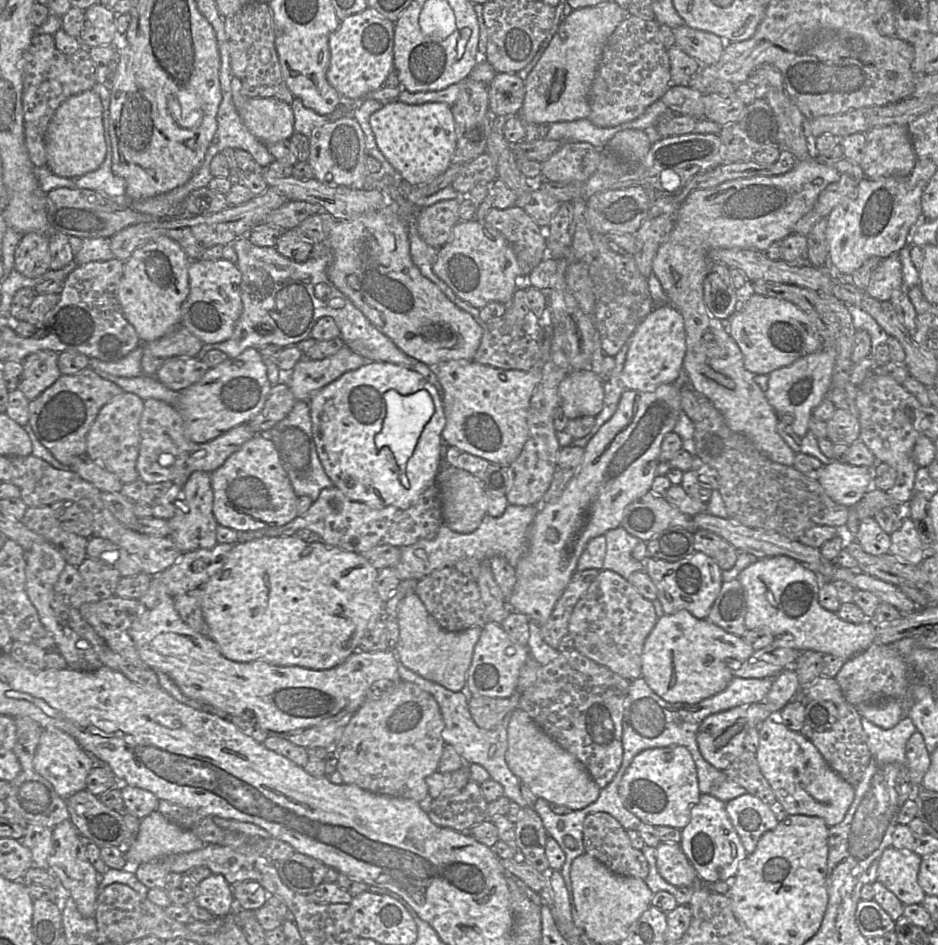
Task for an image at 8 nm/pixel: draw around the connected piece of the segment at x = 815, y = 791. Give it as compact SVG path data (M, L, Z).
M778 717L767 718L758 729L756 760L776 800L782 804L787 814L817 816L822 818L828 827L842 822L853 802L854 786L828 765L810 740L799 732L788 729Z

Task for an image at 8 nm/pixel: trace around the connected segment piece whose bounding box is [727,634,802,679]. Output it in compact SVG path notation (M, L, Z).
M782 634L744 661L728 659L727 666L733 677L774 679L782 670L792 667L802 652L788 647L790 639L791 634Z

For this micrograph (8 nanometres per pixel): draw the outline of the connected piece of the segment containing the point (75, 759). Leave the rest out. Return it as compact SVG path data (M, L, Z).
M56 728L42 729L33 758L33 770L47 780L61 798L66 800L86 789L86 778L95 764L95 759L72 736Z

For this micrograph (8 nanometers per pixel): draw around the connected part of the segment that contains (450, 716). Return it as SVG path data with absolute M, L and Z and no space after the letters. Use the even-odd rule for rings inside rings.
M399 660L398 672L403 681L418 685L422 690L431 694L437 701L445 724L442 731L442 737L445 744L452 745L467 765L479 764L484 767L490 774L491 779L503 786L504 796L511 799L511 801L516 802L521 808L527 807L528 804L523 798L520 790L522 782L511 772L505 760L505 754L508 749L508 724L510 722L512 712L508 713L504 717L503 721L494 729L481 729L476 725L471 713L469 712L469 695L467 691L453 692L448 690L442 685L427 680L411 671Z

